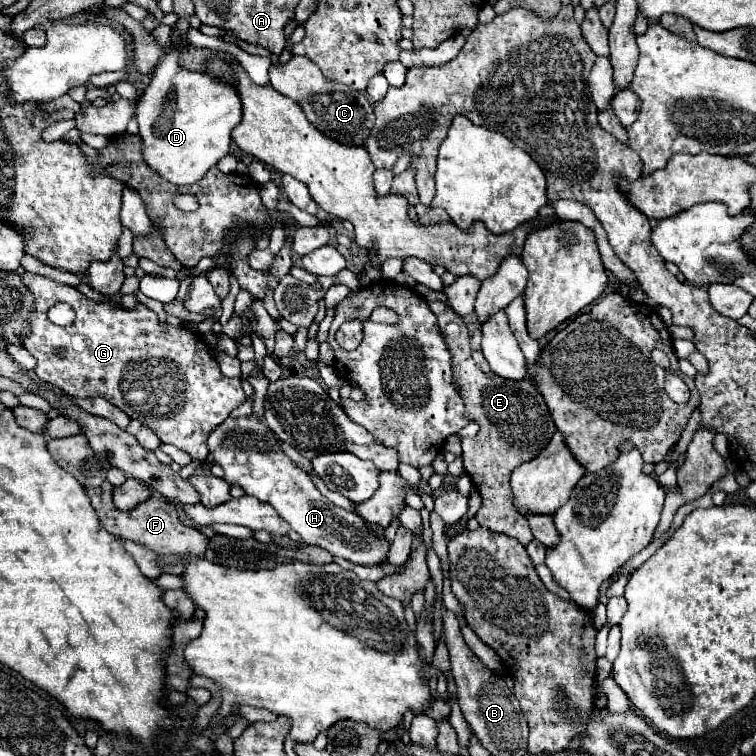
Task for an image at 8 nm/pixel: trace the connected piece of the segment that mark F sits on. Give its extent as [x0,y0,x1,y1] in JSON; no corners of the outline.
[88,482,208,556]

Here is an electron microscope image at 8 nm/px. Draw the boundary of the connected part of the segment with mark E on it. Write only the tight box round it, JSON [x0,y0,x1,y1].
[430,302,556,546]

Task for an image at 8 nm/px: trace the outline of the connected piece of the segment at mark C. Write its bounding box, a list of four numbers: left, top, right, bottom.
[270,56,374,144]

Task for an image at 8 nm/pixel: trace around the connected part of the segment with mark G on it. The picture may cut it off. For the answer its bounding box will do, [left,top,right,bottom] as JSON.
[22,272,246,460]

